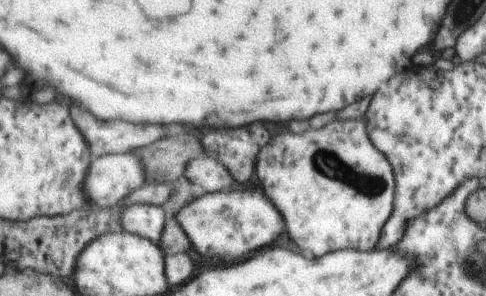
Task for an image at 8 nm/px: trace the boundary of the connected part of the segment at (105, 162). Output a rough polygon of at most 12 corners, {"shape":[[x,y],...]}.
{"shape":[[132,152],[92,158],[83,191],[93,210],[146,183]]}

